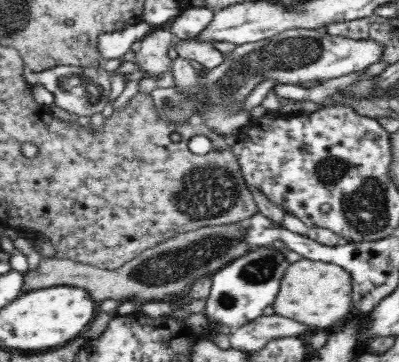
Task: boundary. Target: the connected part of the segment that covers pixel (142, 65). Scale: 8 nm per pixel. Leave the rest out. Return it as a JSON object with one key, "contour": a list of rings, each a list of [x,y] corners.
{"contour":[[[156,27],[141,38],[141,48],[134,58],[136,70],[144,73],[137,82],[138,93],[151,94],[156,89],[176,86],[168,58],[168,50],[175,40],[175,34],[167,27]]]}

